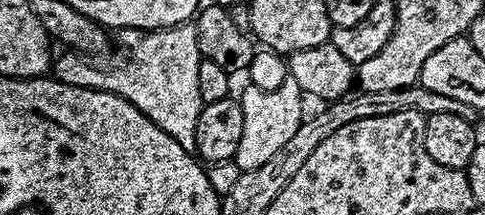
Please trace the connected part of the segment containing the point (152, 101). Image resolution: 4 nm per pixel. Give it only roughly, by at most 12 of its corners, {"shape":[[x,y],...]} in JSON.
{"shape":[[196,26],[126,29],[125,54],[65,51],[56,80],[127,99],[195,151]]}

